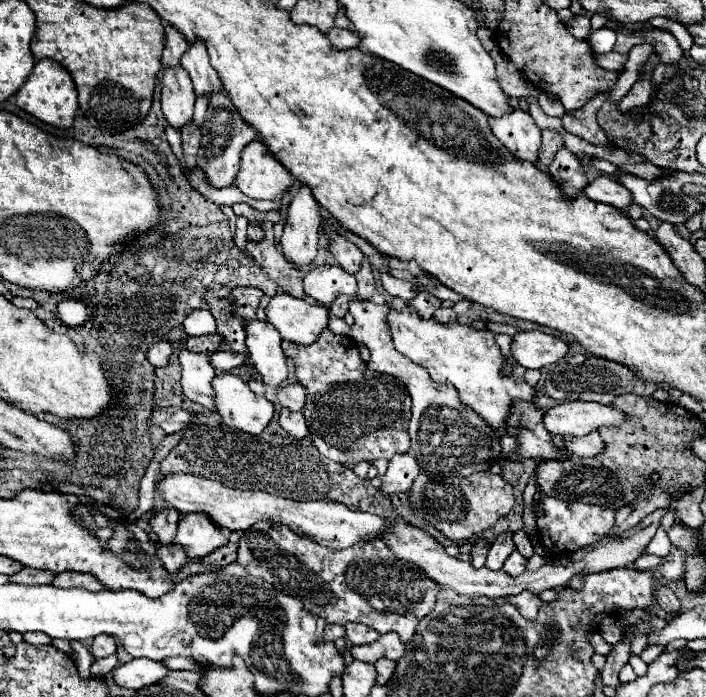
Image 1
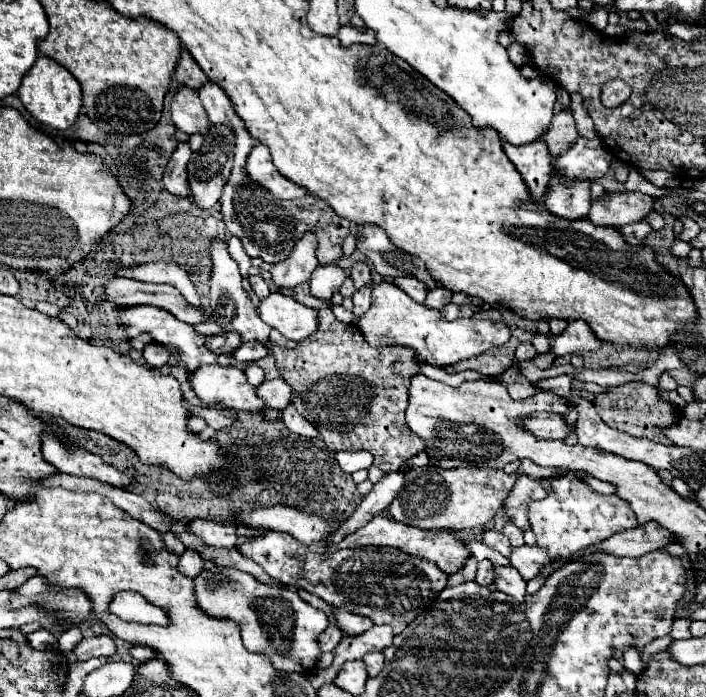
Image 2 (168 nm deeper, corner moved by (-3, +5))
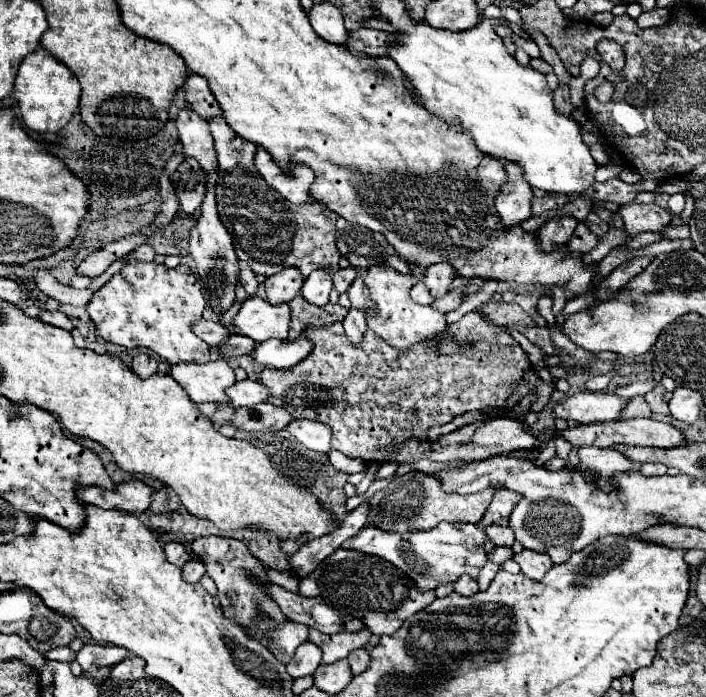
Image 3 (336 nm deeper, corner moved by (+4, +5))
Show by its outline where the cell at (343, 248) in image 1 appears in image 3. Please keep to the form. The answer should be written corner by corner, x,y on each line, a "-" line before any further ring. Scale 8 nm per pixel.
358,276
358,278
354,280
354,284
350,286
350,290
348,290
348,296
350,296
352,308
364,310
364,314
368,316
368,312
376,312
376,308
374,308
374,304
372,304
372,300
368,300
368,294
366,294
366,292
368,292
368,288
366,288
362,276

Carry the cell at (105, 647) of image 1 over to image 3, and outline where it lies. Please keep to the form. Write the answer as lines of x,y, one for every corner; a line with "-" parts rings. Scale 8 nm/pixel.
84,644
82,650
76,654
76,662
82,666
86,674
102,666
114,666
124,658
128,658
128,652
124,648
102,646
102,644

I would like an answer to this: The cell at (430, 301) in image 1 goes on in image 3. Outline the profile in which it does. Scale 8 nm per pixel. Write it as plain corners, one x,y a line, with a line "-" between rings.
438,262
424,268
424,282
434,298
446,296
452,290
454,278
456,278
456,270
452,270
448,262

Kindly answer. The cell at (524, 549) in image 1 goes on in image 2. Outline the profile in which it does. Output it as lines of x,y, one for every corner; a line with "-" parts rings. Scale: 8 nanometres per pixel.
511,522
505,524
503,534
509,538
511,546
523,546
523,544
525,544
525,540
523,540
523,532
521,532
519,528
515,528
515,524
511,524

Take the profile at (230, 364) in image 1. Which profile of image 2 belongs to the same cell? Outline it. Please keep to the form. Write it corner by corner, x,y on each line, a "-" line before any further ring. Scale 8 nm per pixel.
241,344
231,356
235,358
235,362
255,362
263,356
267,356
271,352
271,346
263,346
263,344

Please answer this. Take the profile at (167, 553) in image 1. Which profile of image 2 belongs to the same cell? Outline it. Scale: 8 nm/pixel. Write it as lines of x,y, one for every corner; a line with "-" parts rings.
185,550
181,556
179,556
179,564
177,564
179,572
183,572
183,576
197,576
201,570
203,570
203,558
197,554
197,552
191,552
191,550

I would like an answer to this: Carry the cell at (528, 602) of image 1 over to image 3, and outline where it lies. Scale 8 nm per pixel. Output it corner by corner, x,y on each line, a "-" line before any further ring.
440,522
430,530
414,530
406,534
380,532
380,528
368,526
364,528
364,532
362,532
362,540
358,540
362,544
362,548
358,550
364,554
372,550
372,556
388,560
390,564
406,572
416,582
416,588
420,590
436,590
442,584
456,582
462,574
476,578
480,568
488,560
488,554
484,552
486,532
480,530
476,524
466,524
462,528
456,528
454,524

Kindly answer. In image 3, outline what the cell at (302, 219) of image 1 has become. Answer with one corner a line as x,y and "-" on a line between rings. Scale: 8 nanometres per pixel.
284,268
284,272
266,278
264,286
266,286
268,302
272,306
278,306
278,304
290,302
292,298
296,298
300,294
302,276
300,276
298,268

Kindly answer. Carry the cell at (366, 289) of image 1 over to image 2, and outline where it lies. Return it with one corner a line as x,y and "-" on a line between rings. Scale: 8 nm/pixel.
367,284
367,286
359,288
359,290
355,290
355,294
353,294
353,304
355,304
353,314
355,314
357,318
359,318
363,312
369,310
369,306
371,306
371,290
373,290
373,284

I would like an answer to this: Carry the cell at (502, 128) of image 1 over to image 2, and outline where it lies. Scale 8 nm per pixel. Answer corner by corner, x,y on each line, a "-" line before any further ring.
533,140
533,144
527,144
527,146
525,144
515,146
515,144
503,142
503,150
509,156
509,160
515,164
519,174
523,176
525,184
529,186
531,200
539,202
553,174
553,164
551,164
551,156
547,152
545,140

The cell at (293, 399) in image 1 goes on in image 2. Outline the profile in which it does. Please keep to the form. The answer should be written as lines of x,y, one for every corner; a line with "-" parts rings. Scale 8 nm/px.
275,378
275,380
265,380
259,388
257,388
259,396
265,400
267,408
273,410
283,410
291,404
291,386
283,380
283,378

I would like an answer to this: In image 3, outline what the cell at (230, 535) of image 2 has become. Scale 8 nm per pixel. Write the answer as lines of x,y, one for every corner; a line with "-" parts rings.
206,536
206,538
194,540
190,550
192,554
198,554
196,558
200,558
202,564
206,566
208,576
216,585
220,608
224,610
224,616
228,620
236,622
240,628
248,628
248,624
252,624
252,620
256,620
260,612
264,612
264,616
268,616
270,620
288,620
280,612
280,606
276,606
276,602
268,598
266,584
270,582
270,578
264,572
264,564
248,552
244,542
218,538
218,536

